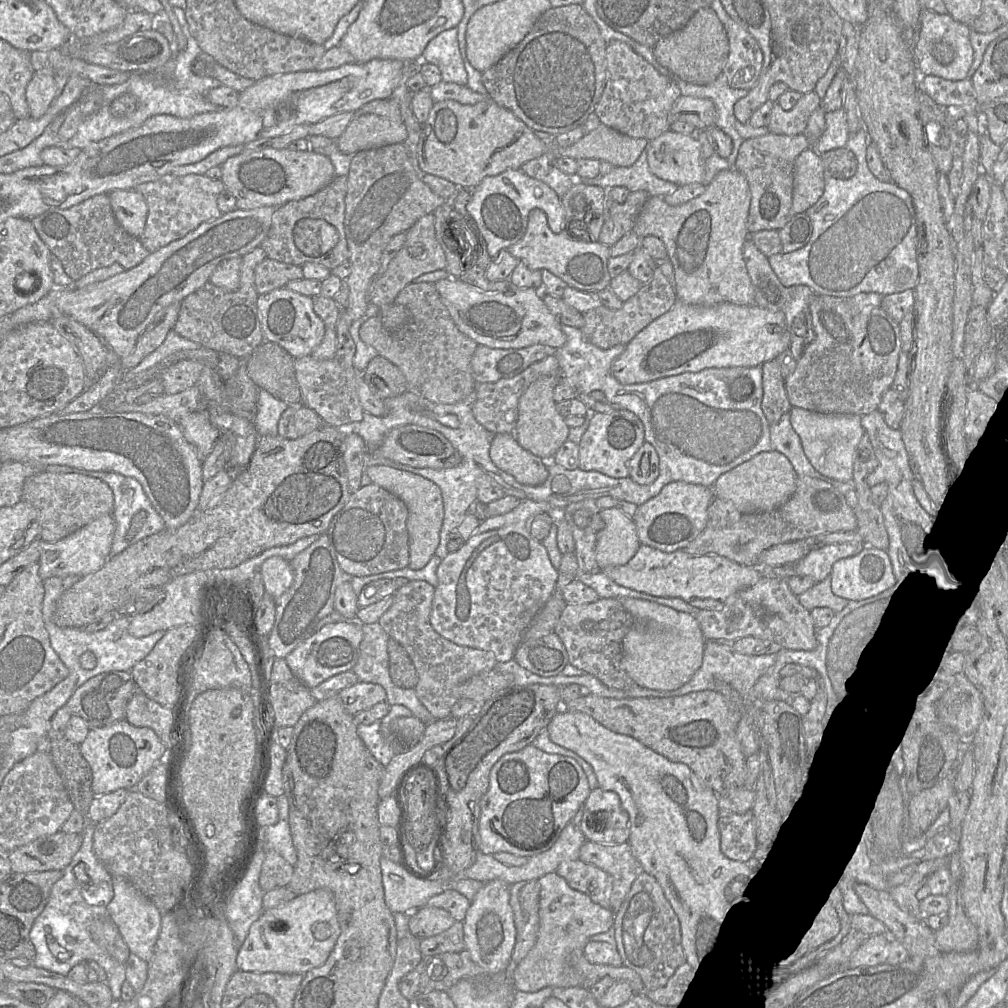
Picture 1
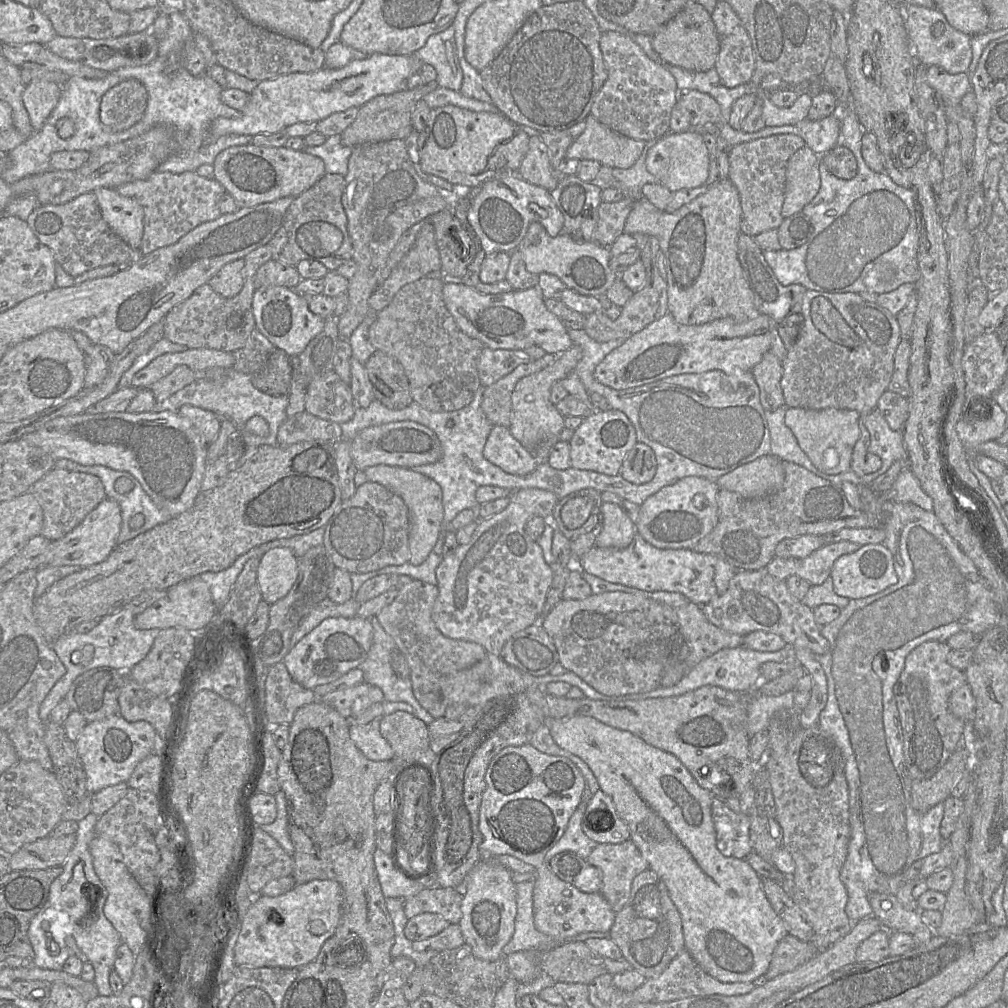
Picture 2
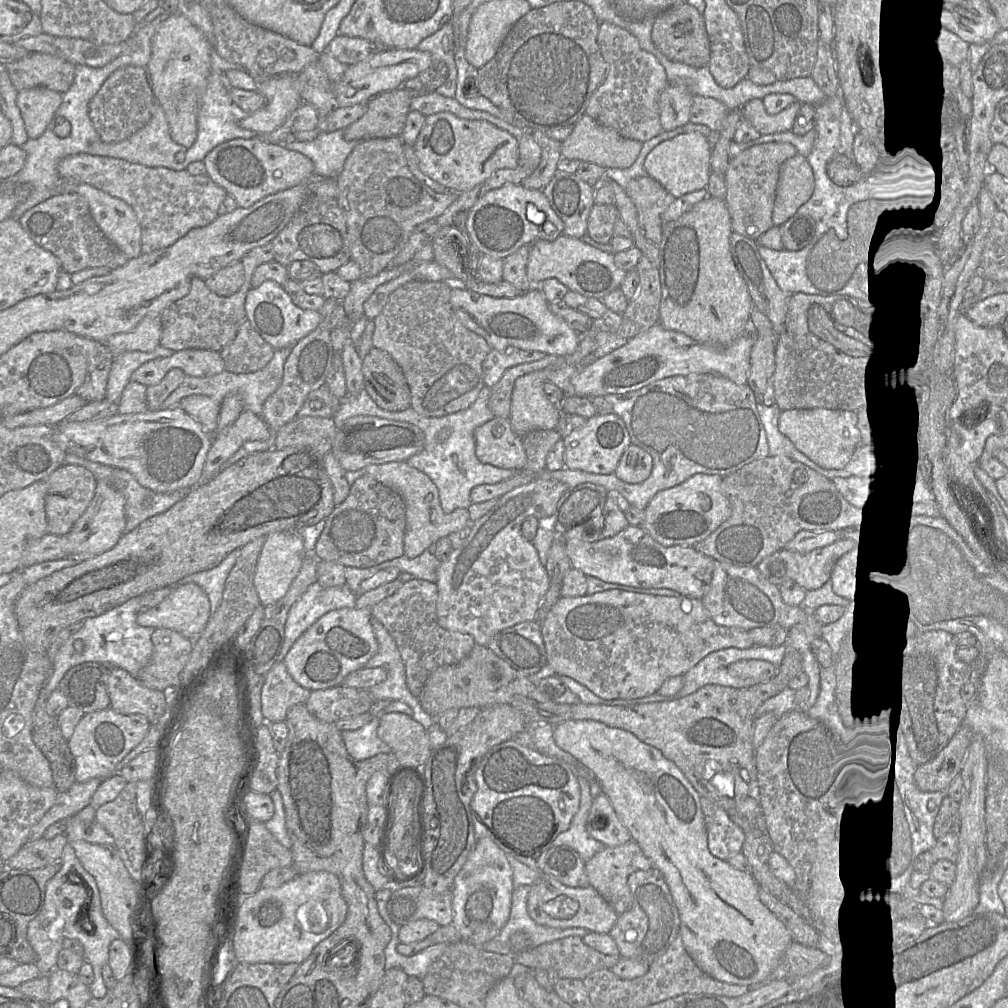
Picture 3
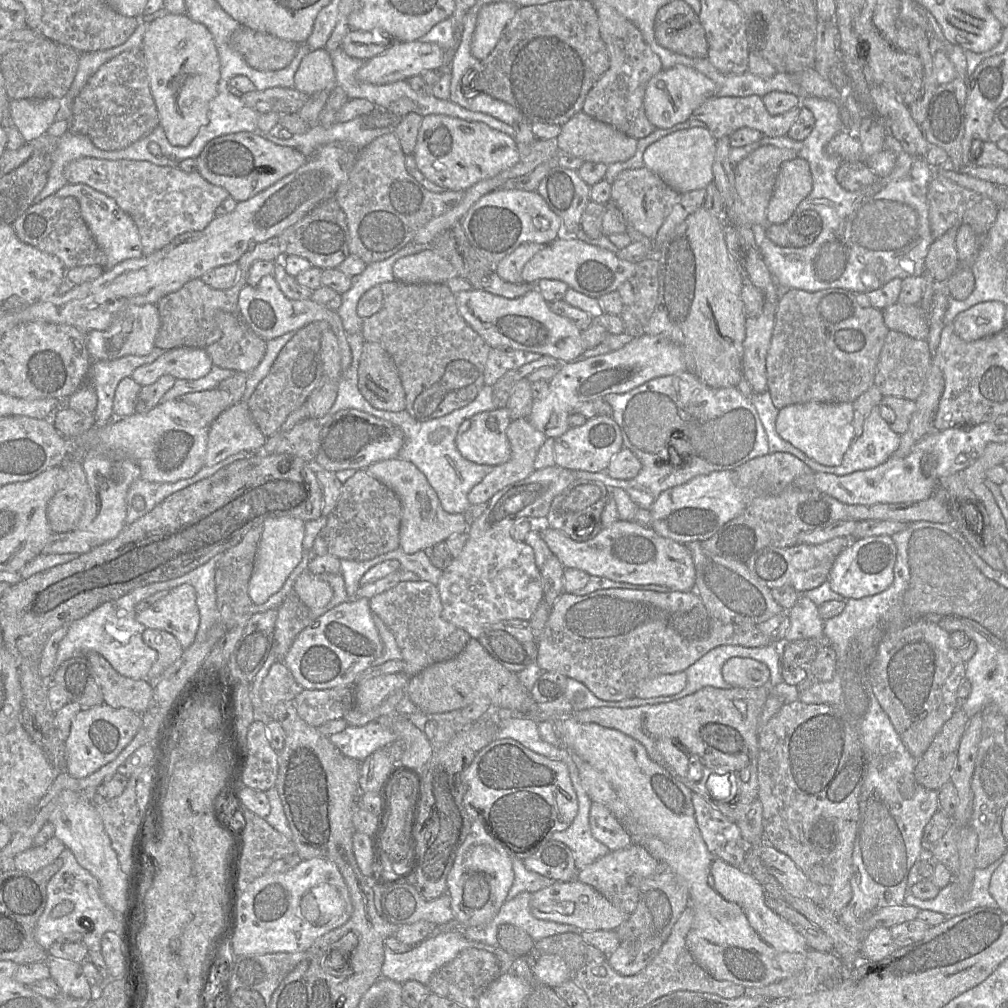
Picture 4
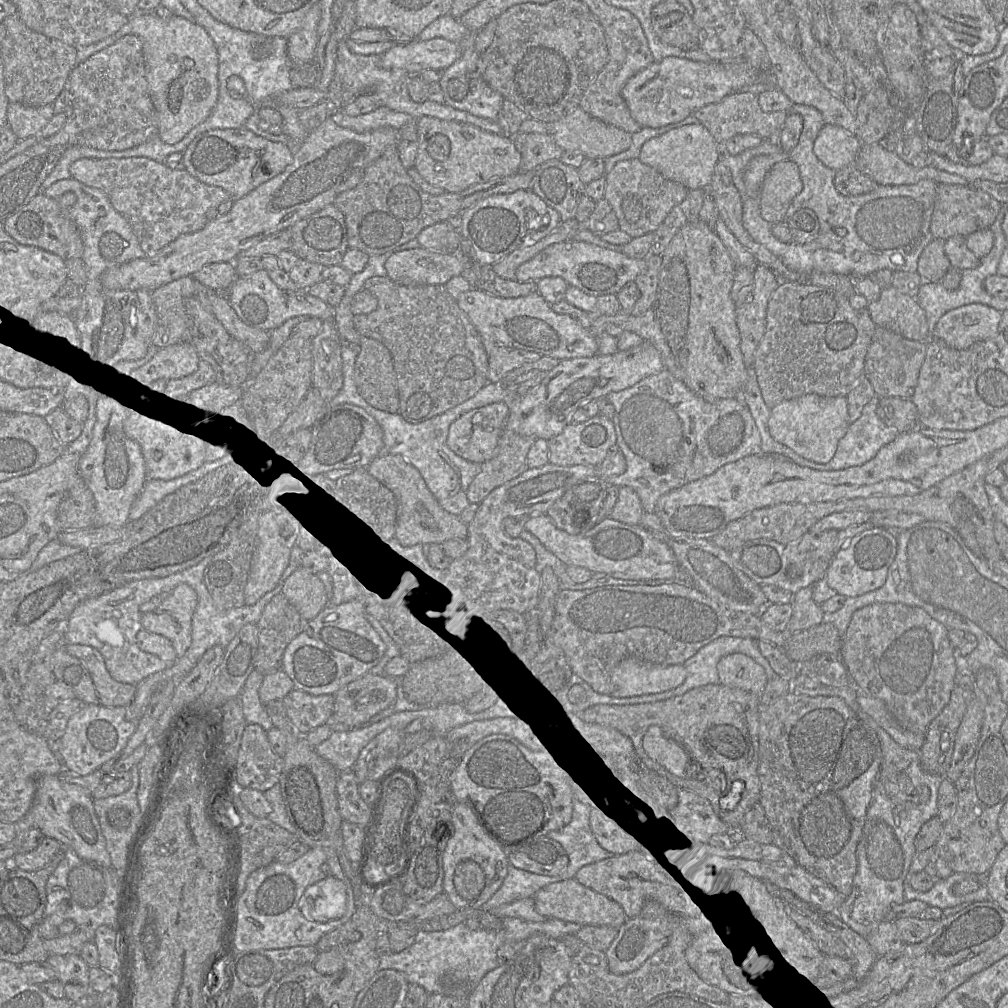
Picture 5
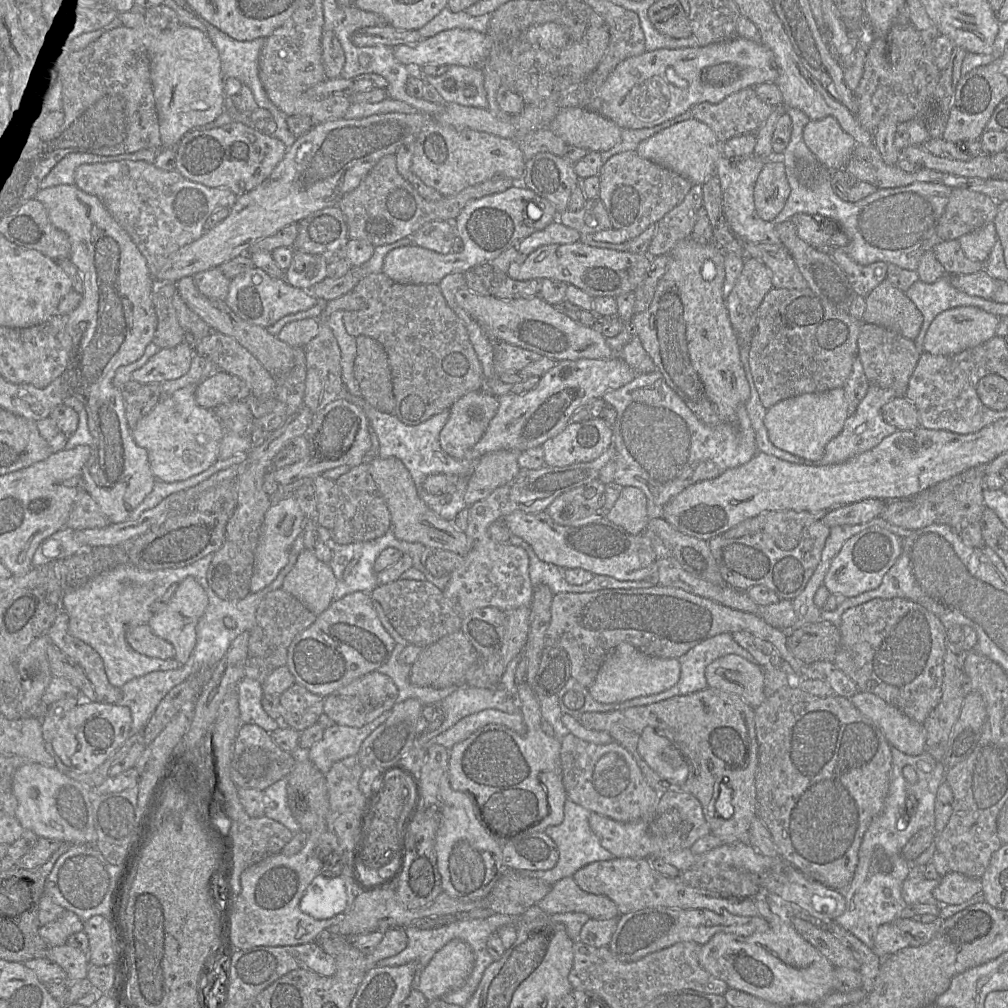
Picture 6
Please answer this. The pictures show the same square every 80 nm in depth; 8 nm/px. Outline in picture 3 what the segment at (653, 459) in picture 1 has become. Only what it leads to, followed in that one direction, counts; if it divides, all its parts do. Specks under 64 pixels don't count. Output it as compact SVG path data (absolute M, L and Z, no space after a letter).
M631 444L621 456L614 474L624 482L635 484L645 481L650 476L652 468L652 456L642 448Z

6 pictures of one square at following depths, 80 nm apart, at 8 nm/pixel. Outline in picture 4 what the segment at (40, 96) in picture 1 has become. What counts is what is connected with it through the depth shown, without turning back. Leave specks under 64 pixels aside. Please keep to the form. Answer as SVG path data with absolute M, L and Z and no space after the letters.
M61 98L10 100L10 119L27 143L36 141L47 132L55 121L60 100Z

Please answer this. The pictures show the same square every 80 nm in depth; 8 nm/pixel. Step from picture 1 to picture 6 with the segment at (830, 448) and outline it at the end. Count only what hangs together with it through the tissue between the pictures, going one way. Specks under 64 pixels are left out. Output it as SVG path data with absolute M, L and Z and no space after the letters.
M835 388L784 399L767 410L764 423L776 447L807 460L817 461L824 455L828 442L842 431L847 417L844 388Z

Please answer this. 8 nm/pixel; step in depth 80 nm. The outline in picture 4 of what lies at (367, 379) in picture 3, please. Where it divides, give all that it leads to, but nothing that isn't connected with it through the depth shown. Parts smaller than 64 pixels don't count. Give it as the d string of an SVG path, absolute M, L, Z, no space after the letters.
M365 341L358 366L358 386L375 408L400 412L406 408L406 394L391 355L376 342Z

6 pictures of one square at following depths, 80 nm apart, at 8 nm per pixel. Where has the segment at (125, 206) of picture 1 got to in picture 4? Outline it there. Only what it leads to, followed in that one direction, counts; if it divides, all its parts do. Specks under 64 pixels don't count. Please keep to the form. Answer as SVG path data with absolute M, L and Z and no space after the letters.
M67 183L56 194L57 197L75 197L80 204L83 220L89 228L97 245L107 257L107 268L111 268L128 259L143 256L141 238L137 225L129 214L123 211L116 201L106 194L86 185Z

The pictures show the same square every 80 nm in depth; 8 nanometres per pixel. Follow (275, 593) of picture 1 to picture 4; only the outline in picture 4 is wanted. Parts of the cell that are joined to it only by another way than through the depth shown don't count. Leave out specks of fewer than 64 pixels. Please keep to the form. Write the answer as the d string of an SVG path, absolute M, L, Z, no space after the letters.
M287 516L268 518L264 521L248 584L248 595L254 604L263 604L270 596L278 592L288 575L301 561L304 552L304 525L303 520Z

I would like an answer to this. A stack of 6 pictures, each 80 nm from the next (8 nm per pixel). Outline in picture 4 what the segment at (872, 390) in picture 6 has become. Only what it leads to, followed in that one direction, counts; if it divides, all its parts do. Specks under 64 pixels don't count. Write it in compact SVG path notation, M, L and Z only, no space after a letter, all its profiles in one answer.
M880 405L872 408L863 424L863 433L856 437L838 466L825 466L813 462L814 472L831 473L838 476L854 471L872 469L890 458L900 445L900 436L894 432L880 415Z

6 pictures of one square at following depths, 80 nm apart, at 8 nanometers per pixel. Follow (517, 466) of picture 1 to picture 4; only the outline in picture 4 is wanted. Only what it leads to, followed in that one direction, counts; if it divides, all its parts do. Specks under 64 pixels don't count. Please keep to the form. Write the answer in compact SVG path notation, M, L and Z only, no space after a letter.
M507 408L480 412L462 422L456 436L456 447L465 459L476 464L503 464L511 456L506 436L510 423Z

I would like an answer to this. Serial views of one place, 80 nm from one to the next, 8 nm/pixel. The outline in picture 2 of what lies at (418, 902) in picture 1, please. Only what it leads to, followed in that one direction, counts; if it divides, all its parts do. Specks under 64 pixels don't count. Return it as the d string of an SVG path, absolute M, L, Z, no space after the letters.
M378 848L374 853L374 863L385 898L404 900L425 888L419 881L408 878L396 865L394 859Z

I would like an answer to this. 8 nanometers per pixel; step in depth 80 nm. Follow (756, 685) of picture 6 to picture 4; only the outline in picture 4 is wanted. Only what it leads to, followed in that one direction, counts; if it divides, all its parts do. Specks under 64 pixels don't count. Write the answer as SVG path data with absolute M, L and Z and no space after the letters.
M732 657L721 670L731 688L756 688L769 684L770 670L766 664L752 658Z

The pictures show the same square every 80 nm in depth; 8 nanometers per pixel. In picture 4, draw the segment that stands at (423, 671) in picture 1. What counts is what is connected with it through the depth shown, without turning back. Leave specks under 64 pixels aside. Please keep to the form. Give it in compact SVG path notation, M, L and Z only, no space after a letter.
M400 581L393 588L370 598L369 606L394 635L405 662L403 672L409 677L435 663L453 659L471 638L468 632L443 619L437 585L428 581Z

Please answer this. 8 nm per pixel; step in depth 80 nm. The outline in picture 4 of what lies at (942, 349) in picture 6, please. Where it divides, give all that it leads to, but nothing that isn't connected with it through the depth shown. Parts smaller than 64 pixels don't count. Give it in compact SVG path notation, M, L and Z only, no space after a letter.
M985 301L960 312L952 321L955 333L971 342L994 335L1004 329L1006 305L1000 301Z

